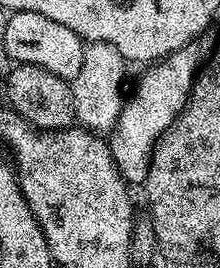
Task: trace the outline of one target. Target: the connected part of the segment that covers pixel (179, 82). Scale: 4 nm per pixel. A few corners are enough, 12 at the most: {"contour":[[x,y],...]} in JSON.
{"contour":[[187,44],[155,62],[108,137],[120,177],[142,185],[198,75]]}

